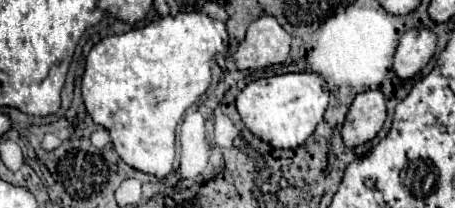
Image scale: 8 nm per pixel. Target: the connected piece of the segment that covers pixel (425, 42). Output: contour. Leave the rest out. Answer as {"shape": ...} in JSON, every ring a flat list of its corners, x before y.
{"shape":[[426,27,412,29,406,35,402,35,394,55,394,71,398,73,398,77,410,79,422,67,426,67,426,63,436,51,436,43,438,37]]}

